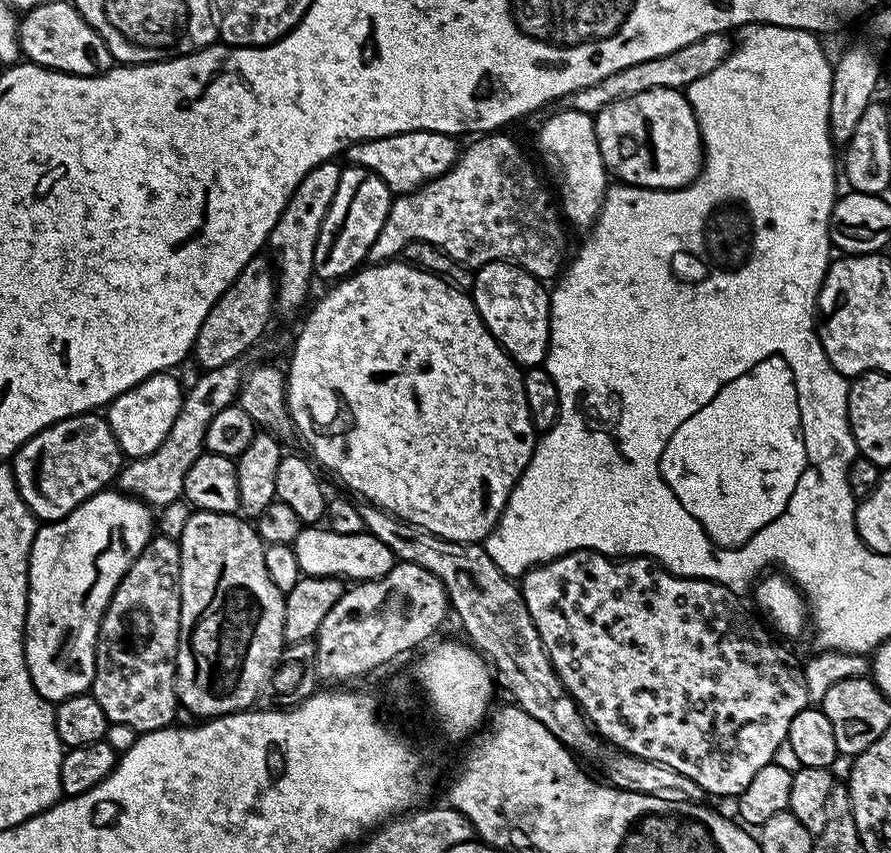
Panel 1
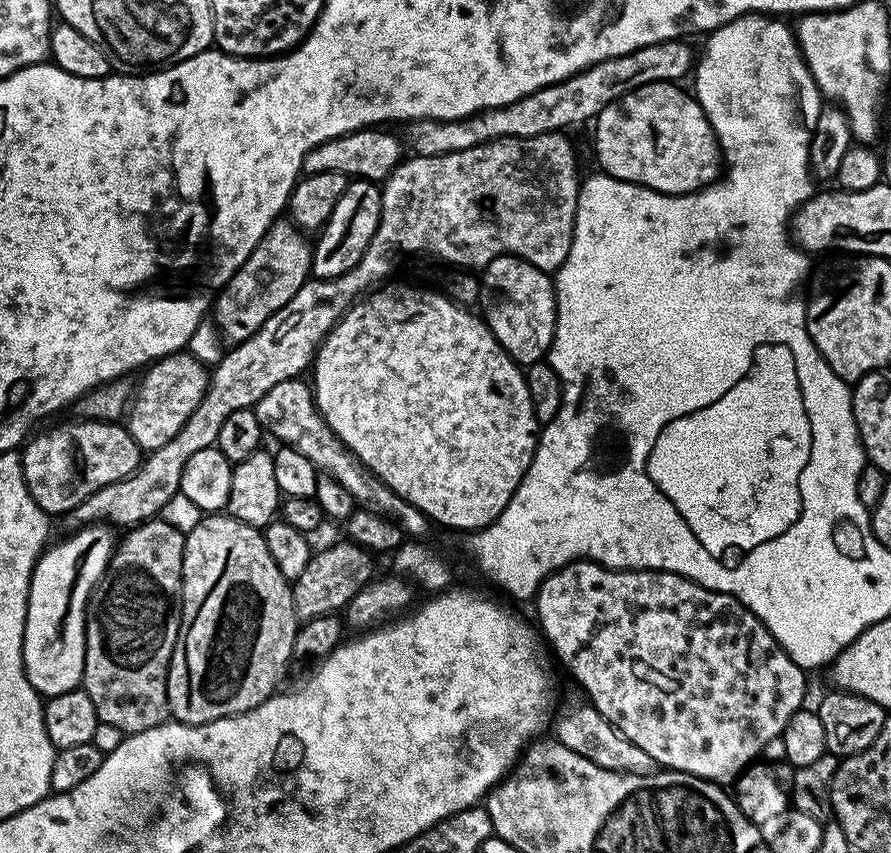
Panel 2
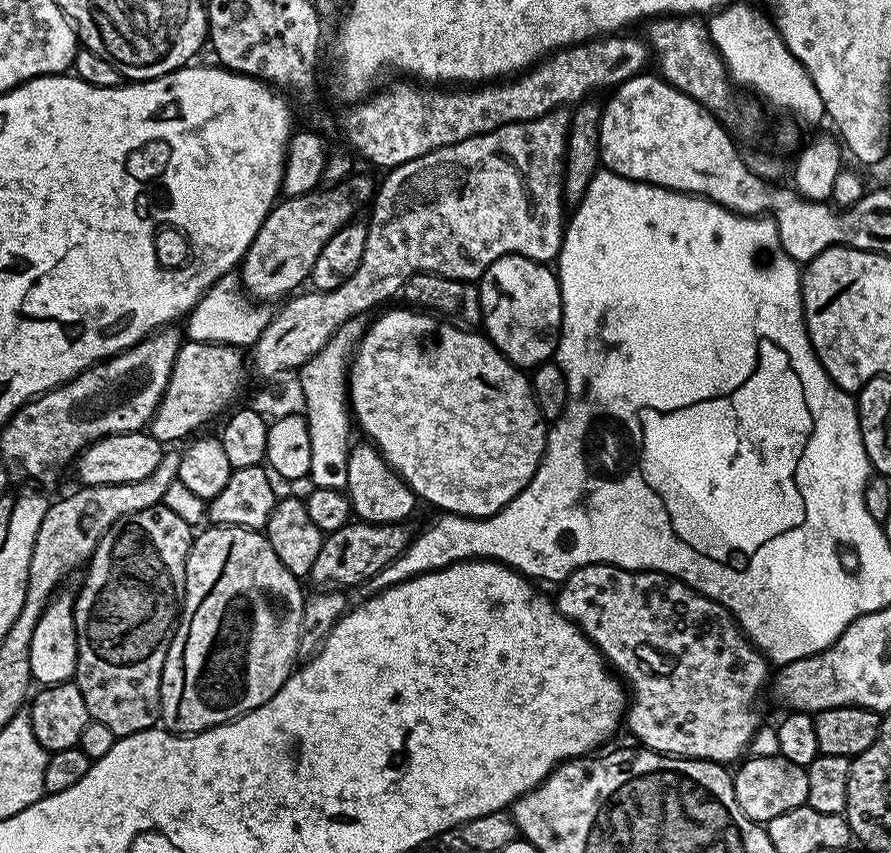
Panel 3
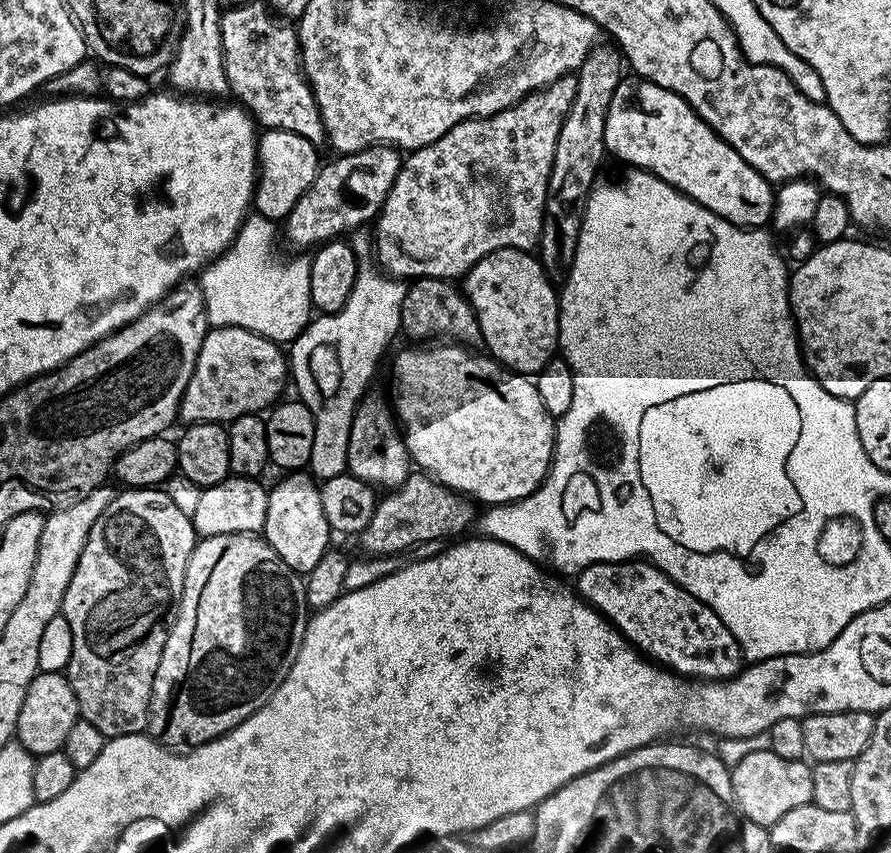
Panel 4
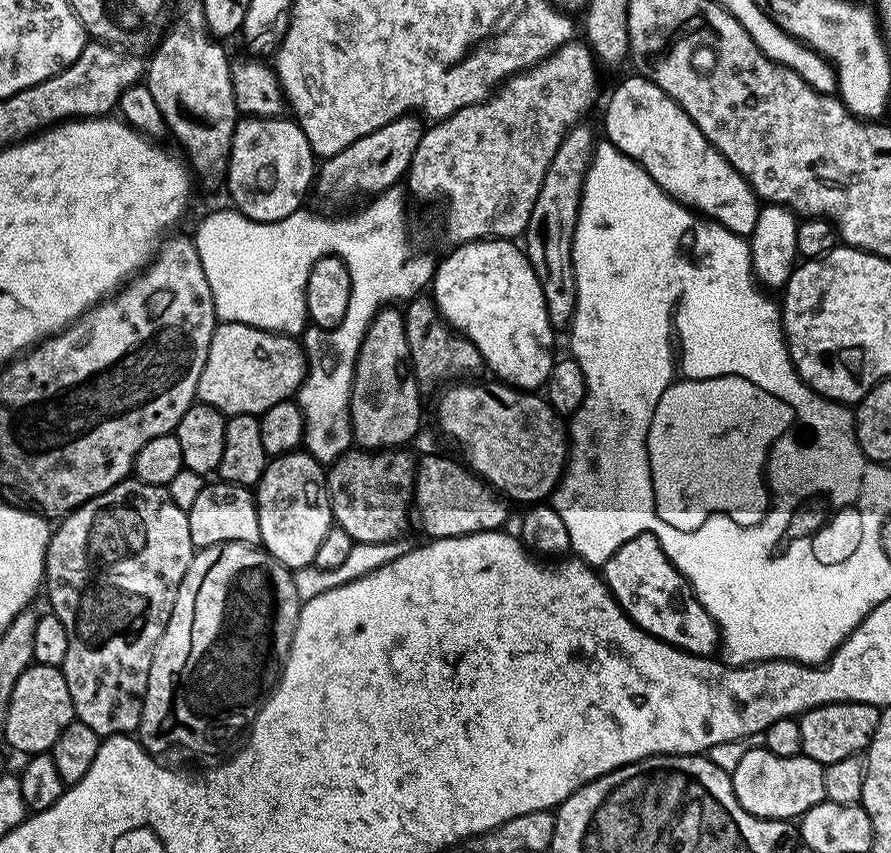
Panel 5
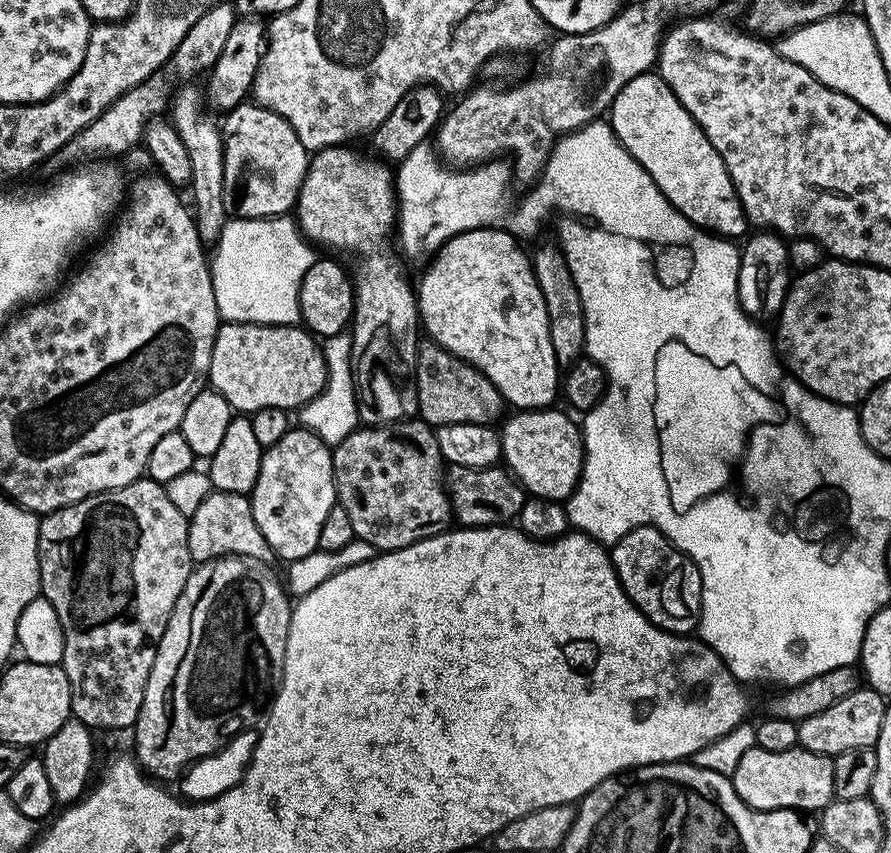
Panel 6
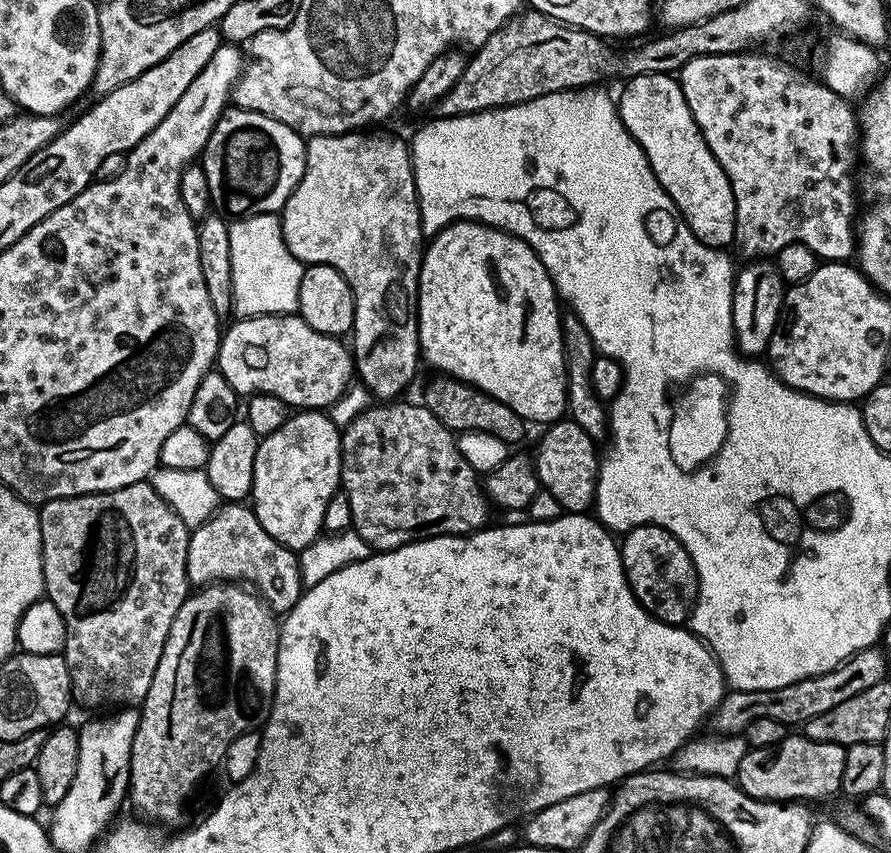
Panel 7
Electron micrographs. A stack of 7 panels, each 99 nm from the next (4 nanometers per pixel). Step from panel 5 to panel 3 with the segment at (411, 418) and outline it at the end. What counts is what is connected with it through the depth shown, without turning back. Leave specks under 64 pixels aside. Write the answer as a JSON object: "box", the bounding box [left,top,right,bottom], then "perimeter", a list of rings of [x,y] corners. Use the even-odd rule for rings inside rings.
{"box":[346,442,418,524],"perimeter":[[[371,442],[353,443],[348,450],[346,495],[357,521],[365,524],[398,524],[407,521],[418,498],[401,476],[384,461],[384,455]]]}

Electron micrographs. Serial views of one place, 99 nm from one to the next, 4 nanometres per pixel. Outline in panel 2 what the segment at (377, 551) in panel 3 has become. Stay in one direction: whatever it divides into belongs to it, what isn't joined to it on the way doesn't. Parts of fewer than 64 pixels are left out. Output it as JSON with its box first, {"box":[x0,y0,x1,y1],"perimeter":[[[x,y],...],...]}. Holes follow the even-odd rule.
{"box":[291,538,373,621],"perimeter":[[[347,538],[341,540],[341,544],[332,544],[321,552],[320,549],[313,551],[310,562],[306,562],[306,570],[291,581],[294,610],[301,621],[313,620],[316,616],[331,616],[347,609],[350,601],[373,579],[373,553]]]}

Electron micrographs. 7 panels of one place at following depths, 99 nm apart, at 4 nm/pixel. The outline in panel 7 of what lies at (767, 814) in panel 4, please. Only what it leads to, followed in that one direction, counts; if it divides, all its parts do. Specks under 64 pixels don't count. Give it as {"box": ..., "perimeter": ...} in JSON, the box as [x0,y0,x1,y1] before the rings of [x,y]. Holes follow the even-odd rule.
{"box":[734,734,846,802],"perimeter":[[[790,734],[767,754],[762,748],[749,748],[738,765],[734,780],[747,796],[777,802],[813,802],[837,795],[846,766],[846,748],[834,742],[814,742],[802,734]]]}

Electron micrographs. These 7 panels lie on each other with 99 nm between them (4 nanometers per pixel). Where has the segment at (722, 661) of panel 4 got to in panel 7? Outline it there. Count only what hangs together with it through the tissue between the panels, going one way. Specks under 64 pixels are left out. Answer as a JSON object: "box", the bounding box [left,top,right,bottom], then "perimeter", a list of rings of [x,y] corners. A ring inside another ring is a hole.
{"box":[619,524,700,625],"perimeter":[[[638,524],[623,533],[619,545],[624,573],[636,601],[654,618],[667,624],[683,625],[696,605],[700,579],[696,577],[696,567],[682,542],[662,526]]]}

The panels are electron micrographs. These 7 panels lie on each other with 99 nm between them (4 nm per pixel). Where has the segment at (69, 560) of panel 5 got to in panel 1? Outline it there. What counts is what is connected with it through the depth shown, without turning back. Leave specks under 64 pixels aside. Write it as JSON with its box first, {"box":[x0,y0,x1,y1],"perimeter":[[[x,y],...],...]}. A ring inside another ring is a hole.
{"box":[90,534,180,734],"perimeter":[[[159,534],[153,535],[148,544],[138,554],[138,558],[126,570],[126,574],[118,582],[114,594],[108,603],[108,609],[100,623],[100,637],[96,643],[96,677],[92,683],[90,694],[102,706],[102,714],[106,714],[109,724],[121,724],[130,726],[138,734],[162,730],[173,727],[172,720],[178,713],[178,701],[176,699],[176,655],[178,654],[178,642],[180,641],[180,546],[177,541]]]}

